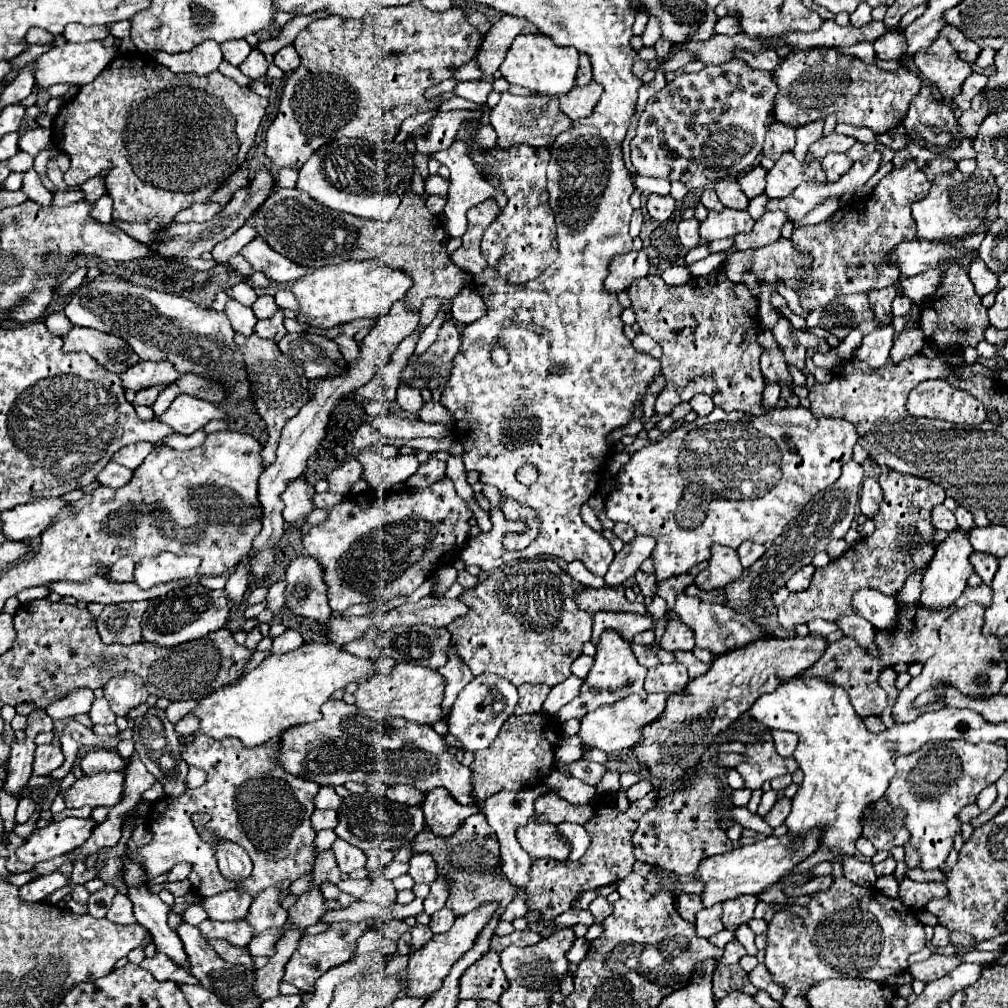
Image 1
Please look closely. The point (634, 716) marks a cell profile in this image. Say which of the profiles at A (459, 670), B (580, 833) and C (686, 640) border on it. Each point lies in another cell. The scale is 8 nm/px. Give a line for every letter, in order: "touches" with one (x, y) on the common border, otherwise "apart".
A: apart
B: apart
C: apart

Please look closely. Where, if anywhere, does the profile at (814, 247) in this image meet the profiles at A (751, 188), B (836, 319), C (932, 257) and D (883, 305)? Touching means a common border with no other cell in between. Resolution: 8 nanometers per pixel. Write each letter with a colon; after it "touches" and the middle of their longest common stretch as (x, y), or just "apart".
A: apart
B: touches (838, 296)
C: touches (893, 248)
D: touches (880, 288)

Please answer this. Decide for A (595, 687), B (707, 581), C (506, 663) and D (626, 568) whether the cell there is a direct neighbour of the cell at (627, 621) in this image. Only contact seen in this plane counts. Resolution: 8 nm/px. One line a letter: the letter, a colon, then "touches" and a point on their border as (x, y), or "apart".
A: touches (614, 631)
B: apart
C: touches (591, 627)
D: apart

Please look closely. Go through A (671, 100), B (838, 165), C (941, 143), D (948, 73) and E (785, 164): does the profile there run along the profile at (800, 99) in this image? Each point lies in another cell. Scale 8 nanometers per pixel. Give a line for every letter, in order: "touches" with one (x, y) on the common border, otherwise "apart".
A: touches (775, 95)
B: apart
C: touches (909, 103)
D: touches (920, 75)
E: apart

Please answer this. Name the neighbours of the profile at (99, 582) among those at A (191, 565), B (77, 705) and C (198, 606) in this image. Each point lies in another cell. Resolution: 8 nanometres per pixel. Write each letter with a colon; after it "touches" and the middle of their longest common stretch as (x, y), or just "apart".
A: touches (157, 584)
B: apart
C: touches (166, 592)

